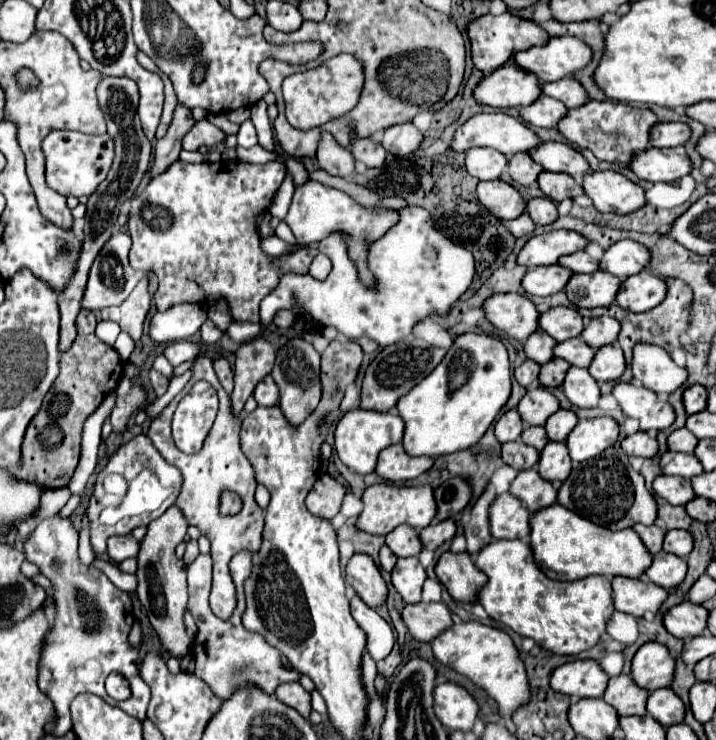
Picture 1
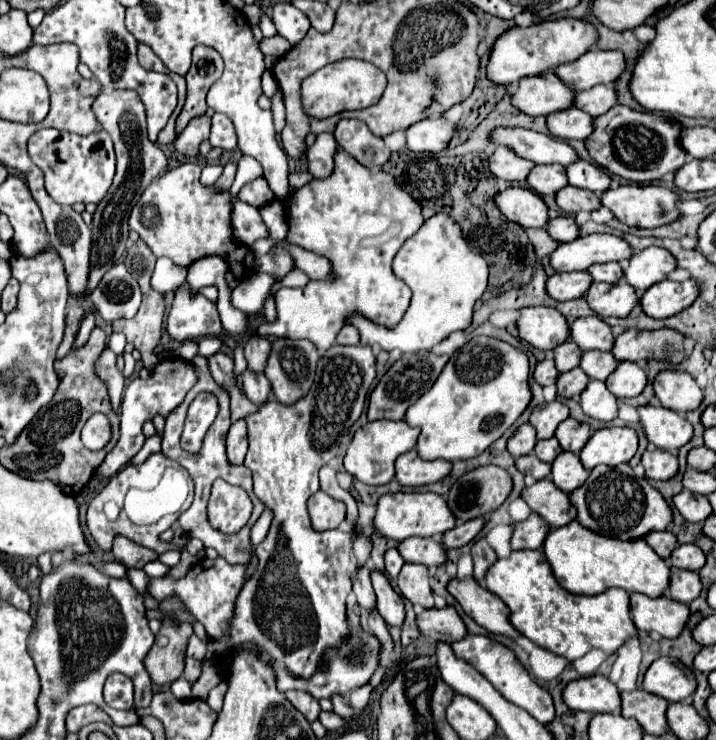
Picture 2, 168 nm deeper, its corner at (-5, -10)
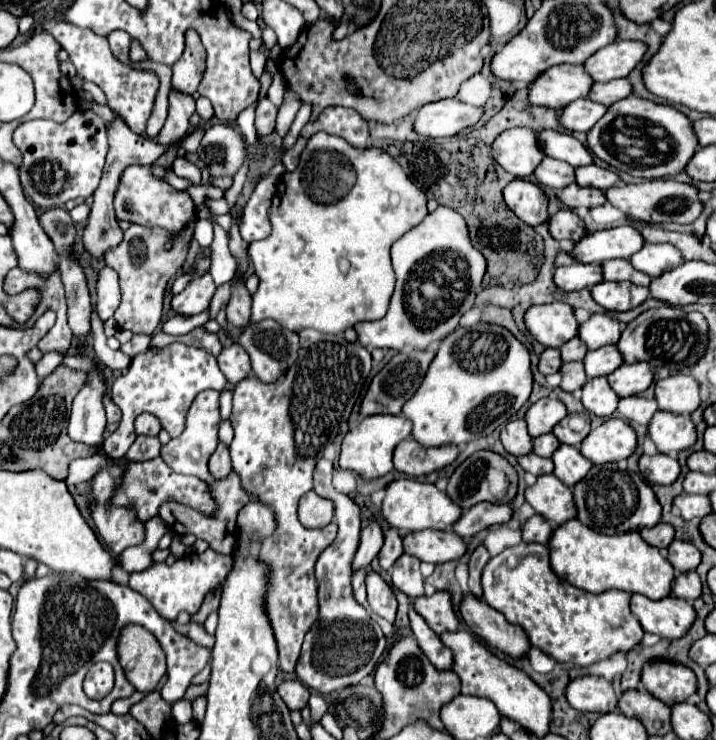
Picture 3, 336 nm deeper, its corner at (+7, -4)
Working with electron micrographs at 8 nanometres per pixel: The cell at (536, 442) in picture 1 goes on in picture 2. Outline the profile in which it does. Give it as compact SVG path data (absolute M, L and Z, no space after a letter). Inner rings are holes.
M548 438L548 440L538 440L538 444L536 444L536 448L534 448L534 456L538 456L540 460L544 460L544 462L552 462L552 460L556 460L556 456L562 452L562 448L560 448L560 442L556 440L556 438Z

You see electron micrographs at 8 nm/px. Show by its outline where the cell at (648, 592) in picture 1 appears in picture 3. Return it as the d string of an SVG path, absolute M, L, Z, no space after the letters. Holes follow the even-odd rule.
M632 594L630 610L646 632L658 634L662 638L684 636L696 618L692 604L672 594L662 600L650 600L640 594Z

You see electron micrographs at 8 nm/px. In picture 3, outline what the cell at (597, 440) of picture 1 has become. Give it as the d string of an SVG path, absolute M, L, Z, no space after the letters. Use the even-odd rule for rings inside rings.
M610 418L590 434L580 444L580 452L592 464L618 462L628 458L636 448L636 432L620 418Z

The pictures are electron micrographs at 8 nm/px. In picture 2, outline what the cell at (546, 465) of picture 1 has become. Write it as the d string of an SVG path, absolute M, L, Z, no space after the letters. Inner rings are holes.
M562 452L552 462L552 480L560 490L568 494L576 490L580 484L584 484L586 478L588 470L580 464L580 458L574 452Z

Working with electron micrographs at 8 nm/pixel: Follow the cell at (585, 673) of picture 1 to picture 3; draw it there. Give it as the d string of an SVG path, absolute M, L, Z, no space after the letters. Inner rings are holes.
M590 674L574 678L566 688L566 698L568 704L580 712L606 714L614 712L618 704L612 684L602 676L590 676Z

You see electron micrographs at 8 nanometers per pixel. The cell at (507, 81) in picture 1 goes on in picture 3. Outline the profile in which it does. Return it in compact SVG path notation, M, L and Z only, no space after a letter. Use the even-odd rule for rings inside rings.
M558 64L532 80L528 86L528 100L532 106L548 106L558 110L568 102L584 98L592 84L592 78L584 74L582 66Z

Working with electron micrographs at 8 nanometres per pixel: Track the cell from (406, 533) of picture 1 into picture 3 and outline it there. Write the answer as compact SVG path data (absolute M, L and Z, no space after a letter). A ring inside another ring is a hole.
M422 530L404 536L404 552L420 558L422 562L442 564L458 560L466 552L466 544L452 530Z

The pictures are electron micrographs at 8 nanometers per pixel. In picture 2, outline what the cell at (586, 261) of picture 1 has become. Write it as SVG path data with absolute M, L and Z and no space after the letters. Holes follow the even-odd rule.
M620 262L594 264L592 268L588 268L588 272L592 274L592 278L594 278L596 282L608 282L608 284L614 284L614 282L618 282L618 280L622 280L622 278L624 278Z

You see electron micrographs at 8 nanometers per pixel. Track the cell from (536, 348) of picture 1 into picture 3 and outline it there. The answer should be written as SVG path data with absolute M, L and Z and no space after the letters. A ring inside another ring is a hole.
M572 338L572 340L568 340L568 342L564 342L564 344L560 346L560 356L562 356L562 362L582 360L586 352L588 352L588 348L580 342L580 338Z

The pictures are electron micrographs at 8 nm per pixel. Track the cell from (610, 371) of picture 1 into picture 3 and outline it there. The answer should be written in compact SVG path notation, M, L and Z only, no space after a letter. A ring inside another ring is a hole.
M646 362L622 364L612 374L608 374L608 384L620 398L624 398L644 392L652 384L652 378L654 374Z

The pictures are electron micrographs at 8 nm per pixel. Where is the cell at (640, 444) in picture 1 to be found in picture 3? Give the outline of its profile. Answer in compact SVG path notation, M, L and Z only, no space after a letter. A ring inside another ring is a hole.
M660 452L654 456L642 454L638 460L638 468L640 468L642 476L652 484L672 484L680 474L678 462Z

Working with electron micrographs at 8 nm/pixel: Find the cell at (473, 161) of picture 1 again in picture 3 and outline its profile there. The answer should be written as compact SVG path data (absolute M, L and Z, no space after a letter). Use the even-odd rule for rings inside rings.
M512 128L502 132L490 146L490 156L506 172L516 178L526 178L544 158L536 146L536 132L528 128Z

